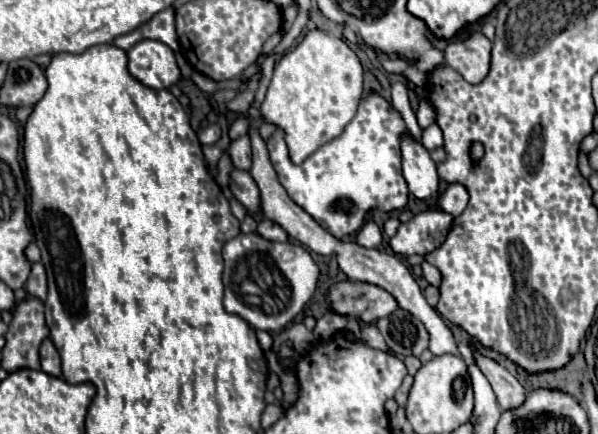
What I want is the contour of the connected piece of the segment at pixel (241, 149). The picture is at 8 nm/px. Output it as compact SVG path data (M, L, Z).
M240 137L240 139L230 141L226 153L232 159L232 165L236 169L248 171L252 167L252 151L250 151L250 139L248 137Z

